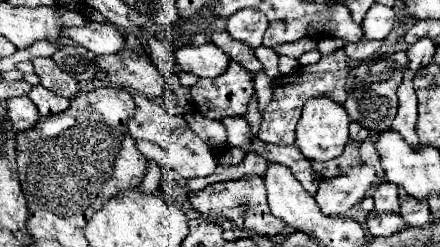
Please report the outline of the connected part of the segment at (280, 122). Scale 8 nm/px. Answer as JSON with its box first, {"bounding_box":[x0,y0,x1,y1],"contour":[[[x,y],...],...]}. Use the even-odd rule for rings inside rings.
{"bounding_box":[258,48,352,146],"contour":[[[338,48],[332,54],[322,56],[318,64],[300,66],[288,76],[274,78],[272,100],[264,108],[264,118],[262,118],[262,124],[260,124],[260,130],[258,130],[258,138],[266,144],[284,144],[284,146],[294,144],[294,128],[296,128],[296,122],[300,120],[300,112],[302,112],[304,102],[310,100],[310,98],[326,96],[334,102],[344,104],[344,100],[348,98],[344,84],[346,84],[346,76],[348,76],[350,68],[352,68],[352,62],[344,54],[344,50]]]}

